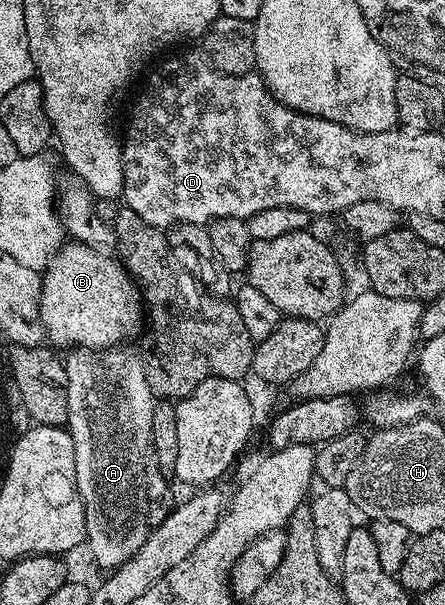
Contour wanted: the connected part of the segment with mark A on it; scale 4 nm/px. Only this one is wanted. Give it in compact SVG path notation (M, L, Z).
M123 347L106 351L76 348L68 353L71 354L66 354L65 364L69 379L69 415L65 428L73 439L77 491L85 507L85 549L91 552L92 559L103 571L114 571L135 554L141 543L145 543L149 532L145 487L149 480L147 461L149 465L153 453L151 432L157 398L147 382L144 362L126 353Z

